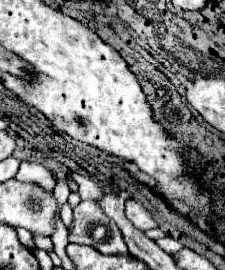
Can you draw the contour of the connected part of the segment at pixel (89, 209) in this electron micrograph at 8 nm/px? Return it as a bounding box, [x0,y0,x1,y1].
[69,200,129,254]

